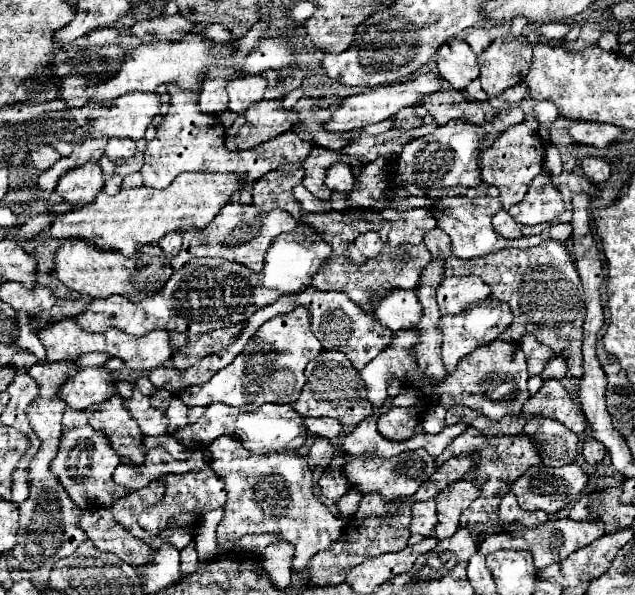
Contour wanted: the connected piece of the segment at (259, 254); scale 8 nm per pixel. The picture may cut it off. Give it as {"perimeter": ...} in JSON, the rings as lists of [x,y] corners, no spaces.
{"perimeter":[[[227,203],[221,215],[217,215],[205,229],[201,231],[185,231],[183,233],[183,249],[177,257],[171,259],[171,267],[177,271],[183,265],[187,265],[193,257],[223,257],[227,261],[241,263],[249,267],[251,271],[261,271],[265,253],[273,239],[281,233],[289,233],[293,229],[293,219],[291,213],[275,209],[275,211],[261,211],[255,205],[241,205],[241,203]]]}

